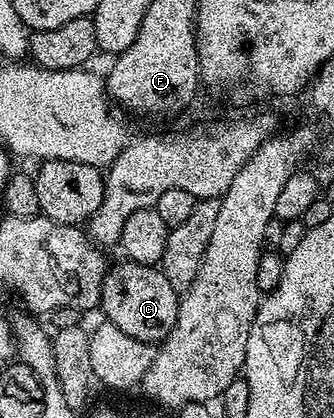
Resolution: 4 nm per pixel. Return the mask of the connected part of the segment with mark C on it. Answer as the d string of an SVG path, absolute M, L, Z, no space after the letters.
M120 260L117 266L109 265L104 275L102 292L100 293L99 309L104 310L103 317L113 322L126 336L134 336L134 340L159 344L165 342L178 320L178 308L180 307L181 295L171 286L170 280L166 280L163 270L156 266L143 266L137 262Z

